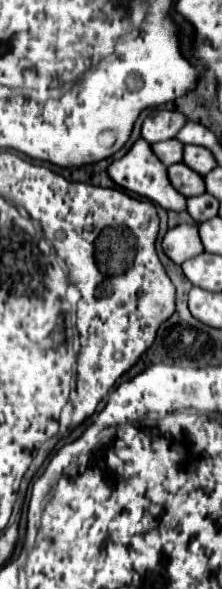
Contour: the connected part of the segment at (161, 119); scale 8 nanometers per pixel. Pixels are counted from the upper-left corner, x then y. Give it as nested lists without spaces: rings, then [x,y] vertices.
[[[154,110],[142,122],[142,138],[146,142],[162,142],[176,136],[176,130],[184,126],[186,116],[176,110]]]

